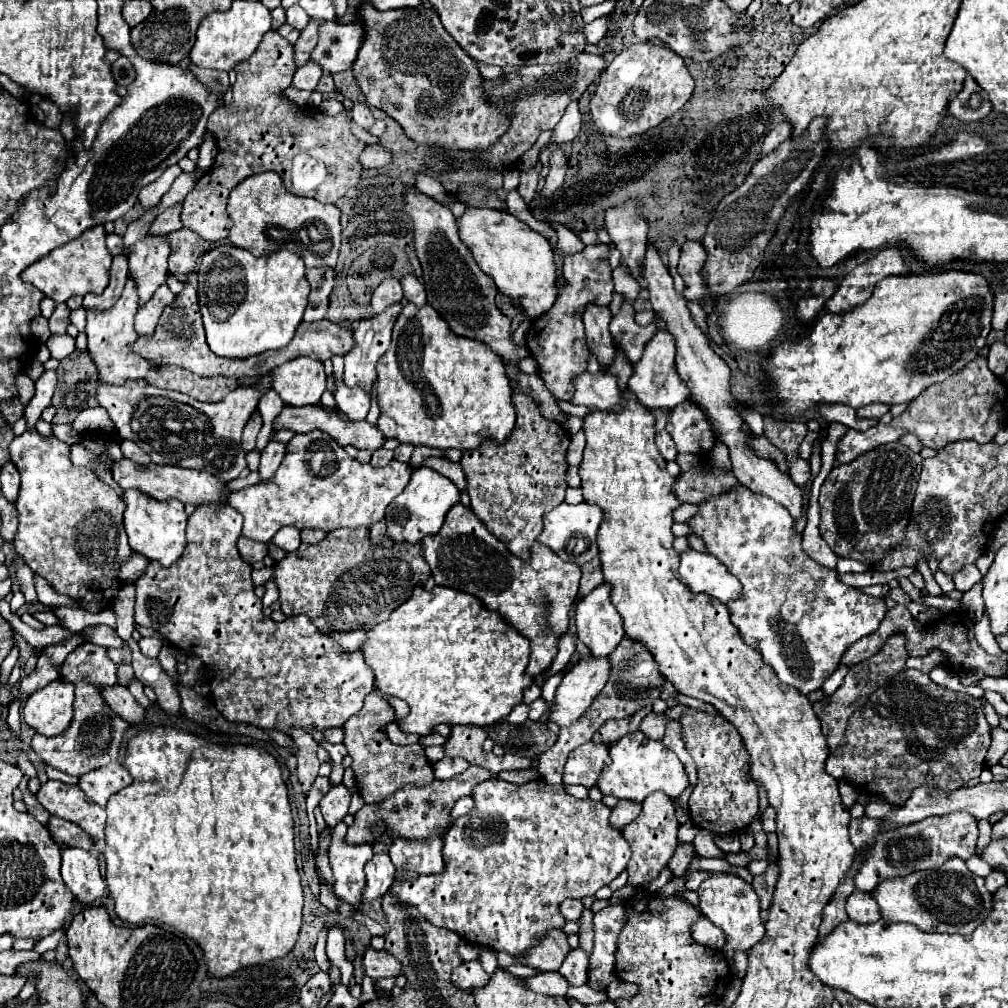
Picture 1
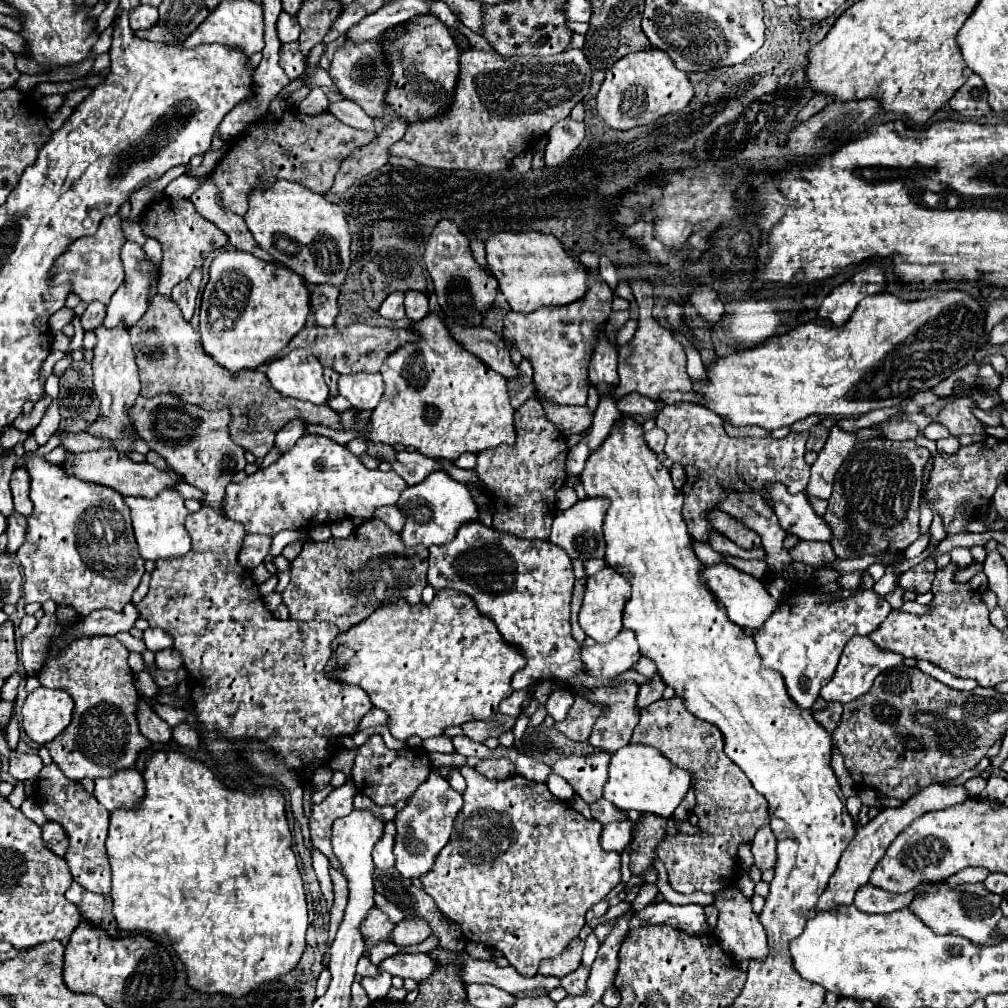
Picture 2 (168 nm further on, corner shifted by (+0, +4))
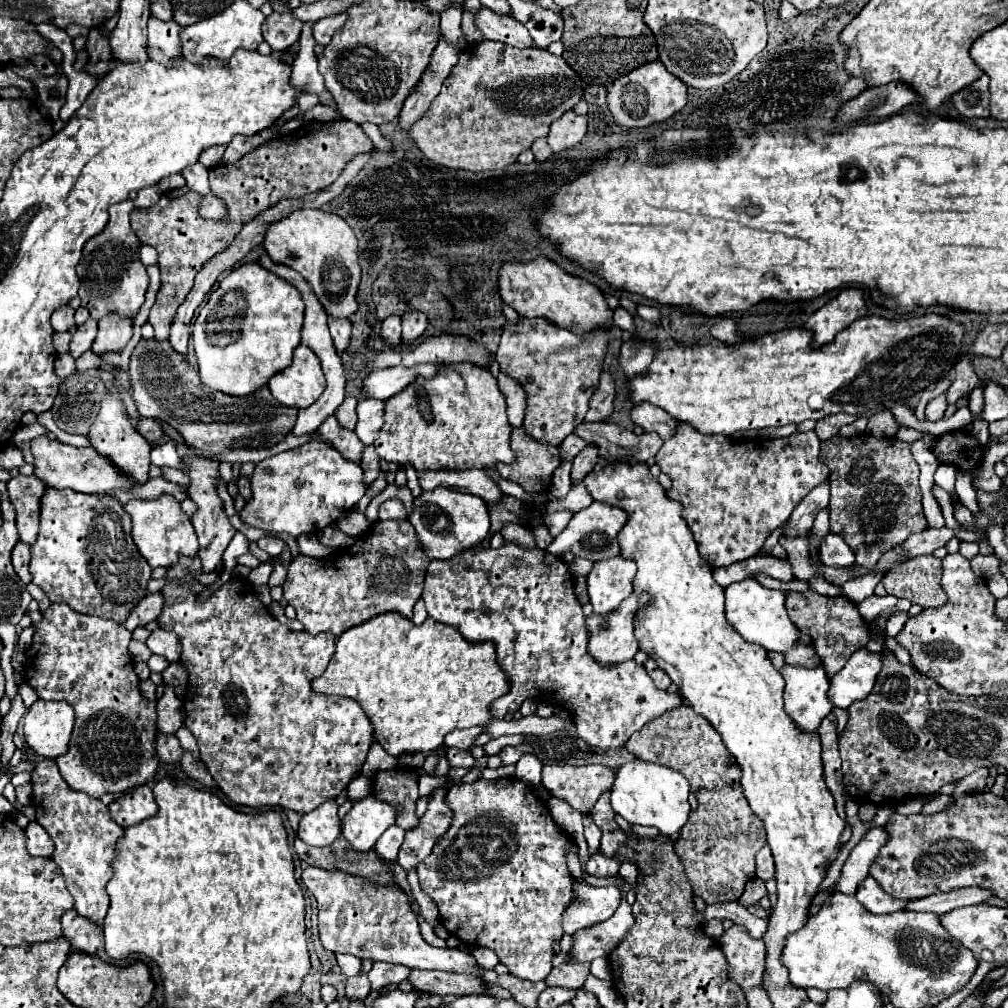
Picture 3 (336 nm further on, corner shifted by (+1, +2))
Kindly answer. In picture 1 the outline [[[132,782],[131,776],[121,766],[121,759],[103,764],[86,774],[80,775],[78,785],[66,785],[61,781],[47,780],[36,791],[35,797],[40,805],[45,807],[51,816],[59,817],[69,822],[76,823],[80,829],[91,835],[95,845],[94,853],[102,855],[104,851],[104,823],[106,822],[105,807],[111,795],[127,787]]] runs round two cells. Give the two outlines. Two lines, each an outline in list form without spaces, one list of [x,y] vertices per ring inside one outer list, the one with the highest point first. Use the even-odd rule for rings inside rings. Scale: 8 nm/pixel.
[[[118,759],[80,775],[78,787],[88,799],[105,808],[111,795],[131,782],[131,776],[121,766],[121,759]]]
[[[47,780],[36,791],[35,797],[40,805],[51,813],[51,816],[76,823],[80,829],[91,835],[95,843],[95,855],[102,855],[105,809],[88,799],[78,785],[66,785],[59,780]]]

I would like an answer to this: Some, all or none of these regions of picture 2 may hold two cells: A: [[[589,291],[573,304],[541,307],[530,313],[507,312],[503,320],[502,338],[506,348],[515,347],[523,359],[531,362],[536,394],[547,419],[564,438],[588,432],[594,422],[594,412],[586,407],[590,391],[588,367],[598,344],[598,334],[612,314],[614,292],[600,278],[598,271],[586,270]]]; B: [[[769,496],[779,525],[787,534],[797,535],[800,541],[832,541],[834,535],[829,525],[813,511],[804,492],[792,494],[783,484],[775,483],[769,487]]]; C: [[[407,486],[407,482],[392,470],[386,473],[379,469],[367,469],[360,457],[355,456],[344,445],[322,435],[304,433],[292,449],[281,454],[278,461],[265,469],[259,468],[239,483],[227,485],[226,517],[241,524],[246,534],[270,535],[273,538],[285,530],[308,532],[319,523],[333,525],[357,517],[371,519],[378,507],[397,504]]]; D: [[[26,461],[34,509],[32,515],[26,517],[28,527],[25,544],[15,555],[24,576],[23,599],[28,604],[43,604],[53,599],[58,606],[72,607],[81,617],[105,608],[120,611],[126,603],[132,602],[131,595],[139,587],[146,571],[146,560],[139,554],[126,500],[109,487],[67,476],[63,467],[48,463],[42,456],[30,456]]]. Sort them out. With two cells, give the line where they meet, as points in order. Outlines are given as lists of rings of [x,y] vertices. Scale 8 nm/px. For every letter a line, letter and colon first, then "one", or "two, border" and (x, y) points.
A: two, border (541, 401), (549, 401), (554, 405), (585, 406)
B: one
C: one
D: one

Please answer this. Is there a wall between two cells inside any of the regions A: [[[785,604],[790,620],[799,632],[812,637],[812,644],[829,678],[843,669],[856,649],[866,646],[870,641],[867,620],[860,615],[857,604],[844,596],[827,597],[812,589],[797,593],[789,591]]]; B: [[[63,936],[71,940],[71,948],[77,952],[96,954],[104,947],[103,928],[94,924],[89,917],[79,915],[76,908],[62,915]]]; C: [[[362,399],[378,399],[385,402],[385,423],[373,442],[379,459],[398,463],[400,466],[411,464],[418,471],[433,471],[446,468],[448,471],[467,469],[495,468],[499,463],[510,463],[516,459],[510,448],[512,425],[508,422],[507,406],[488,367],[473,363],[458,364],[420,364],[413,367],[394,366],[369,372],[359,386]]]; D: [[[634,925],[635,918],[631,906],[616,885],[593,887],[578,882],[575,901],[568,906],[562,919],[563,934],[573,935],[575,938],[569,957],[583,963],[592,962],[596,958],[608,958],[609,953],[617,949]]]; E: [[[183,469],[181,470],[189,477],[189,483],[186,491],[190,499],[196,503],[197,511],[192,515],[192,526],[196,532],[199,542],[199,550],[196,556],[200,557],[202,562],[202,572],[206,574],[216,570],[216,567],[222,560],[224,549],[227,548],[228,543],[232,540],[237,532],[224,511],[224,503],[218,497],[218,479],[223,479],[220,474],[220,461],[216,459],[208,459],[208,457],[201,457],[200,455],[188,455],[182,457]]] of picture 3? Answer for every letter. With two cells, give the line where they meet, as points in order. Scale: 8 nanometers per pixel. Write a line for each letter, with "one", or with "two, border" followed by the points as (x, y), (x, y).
A: one
B: one
C: two, border (441, 365), (429, 377), (417, 375), (400, 391), (389, 396), (384, 401)
D: two, border (622, 897), (619, 905), (607, 918), (572, 934)
E: one

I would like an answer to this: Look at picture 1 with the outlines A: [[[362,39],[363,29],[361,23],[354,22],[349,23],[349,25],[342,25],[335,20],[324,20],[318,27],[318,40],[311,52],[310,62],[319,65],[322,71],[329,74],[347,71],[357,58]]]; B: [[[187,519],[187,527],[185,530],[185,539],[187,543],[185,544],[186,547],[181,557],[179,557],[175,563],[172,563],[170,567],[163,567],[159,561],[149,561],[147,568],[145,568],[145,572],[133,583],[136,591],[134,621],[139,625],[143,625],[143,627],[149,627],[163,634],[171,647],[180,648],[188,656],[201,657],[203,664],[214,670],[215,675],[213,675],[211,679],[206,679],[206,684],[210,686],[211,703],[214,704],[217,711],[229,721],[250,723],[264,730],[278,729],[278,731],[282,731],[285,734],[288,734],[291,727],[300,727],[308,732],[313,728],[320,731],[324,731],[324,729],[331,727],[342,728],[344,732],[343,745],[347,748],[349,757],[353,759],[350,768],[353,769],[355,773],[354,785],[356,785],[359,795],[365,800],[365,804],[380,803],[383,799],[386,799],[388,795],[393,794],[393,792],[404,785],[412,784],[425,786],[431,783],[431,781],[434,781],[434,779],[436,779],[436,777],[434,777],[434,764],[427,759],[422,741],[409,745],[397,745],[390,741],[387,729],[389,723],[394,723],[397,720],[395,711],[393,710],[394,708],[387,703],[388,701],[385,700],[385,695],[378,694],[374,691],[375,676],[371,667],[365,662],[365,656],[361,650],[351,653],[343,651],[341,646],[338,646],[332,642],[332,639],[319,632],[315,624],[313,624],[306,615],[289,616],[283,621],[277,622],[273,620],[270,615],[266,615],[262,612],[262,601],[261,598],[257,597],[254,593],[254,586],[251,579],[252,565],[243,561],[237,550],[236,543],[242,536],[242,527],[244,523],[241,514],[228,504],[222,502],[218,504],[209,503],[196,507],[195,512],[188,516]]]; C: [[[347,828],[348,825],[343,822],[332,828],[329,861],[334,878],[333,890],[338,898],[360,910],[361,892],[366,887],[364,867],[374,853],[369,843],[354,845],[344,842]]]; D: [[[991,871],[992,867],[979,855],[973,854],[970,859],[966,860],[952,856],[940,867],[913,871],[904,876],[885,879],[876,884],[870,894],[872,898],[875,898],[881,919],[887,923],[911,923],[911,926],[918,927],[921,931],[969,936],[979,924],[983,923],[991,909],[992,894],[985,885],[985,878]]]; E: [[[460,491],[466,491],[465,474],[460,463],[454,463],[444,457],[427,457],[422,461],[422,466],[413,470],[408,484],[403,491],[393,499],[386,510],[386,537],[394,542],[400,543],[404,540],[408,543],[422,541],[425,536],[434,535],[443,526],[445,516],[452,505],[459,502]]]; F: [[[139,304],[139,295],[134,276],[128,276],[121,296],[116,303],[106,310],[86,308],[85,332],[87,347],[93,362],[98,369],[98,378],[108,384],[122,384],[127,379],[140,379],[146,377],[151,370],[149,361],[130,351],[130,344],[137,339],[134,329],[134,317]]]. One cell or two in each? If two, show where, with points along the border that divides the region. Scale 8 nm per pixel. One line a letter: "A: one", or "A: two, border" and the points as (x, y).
A: one
B: two, border (374, 691), (369, 692), (365, 696), (362, 707), (342, 725), (342, 728)
C: one
D: two, border (966, 860), (967, 866), (975, 874), (984, 878)
E: two, border (422, 466), (437, 469), (460, 490)
F: one

